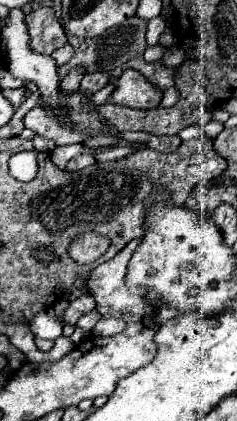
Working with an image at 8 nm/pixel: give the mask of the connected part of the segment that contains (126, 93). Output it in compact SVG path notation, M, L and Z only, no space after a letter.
M129 68L117 78L115 90L109 100L111 104L135 108L135 110L151 110L157 108L161 96L163 96L161 90L151 86L137 70Z

